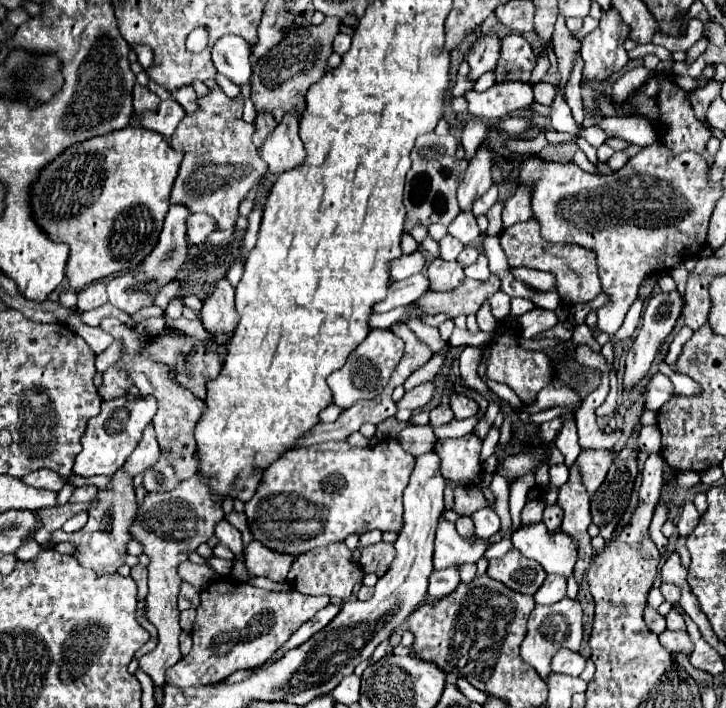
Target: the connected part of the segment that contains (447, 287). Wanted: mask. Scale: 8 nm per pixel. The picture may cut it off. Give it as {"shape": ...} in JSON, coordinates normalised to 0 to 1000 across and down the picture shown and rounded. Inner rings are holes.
{"shape":[[[601,363],[590,374],[590,397],[592,397],[592,403],[587,411],[603,411],[603,414],[623,411],[639,397],[636,374],[628,369],[612,369],[612,366]]]}

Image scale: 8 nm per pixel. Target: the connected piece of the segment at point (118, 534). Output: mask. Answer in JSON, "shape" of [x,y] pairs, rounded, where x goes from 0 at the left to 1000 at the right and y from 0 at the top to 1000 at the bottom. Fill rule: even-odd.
{"shape":[[[163,665],[154,671],[152,691],[138,691],[135,696],[135,713],[121,722],[121,739],[113,750],[102,756],[91,756],[81,747],[76,750],[69,761],[61,767],[62,774],[72,774],[84,766],[94,766],[102,770],[99,787],[113,798],[127,804],[132,812],[154,812],[160,809],[171,795],[174,795],[174,770],[182,764],[179,744],[185,739],[187,727],[187,702],[185,702],[185,688],[182,688],[182,674],[174,668]]]}

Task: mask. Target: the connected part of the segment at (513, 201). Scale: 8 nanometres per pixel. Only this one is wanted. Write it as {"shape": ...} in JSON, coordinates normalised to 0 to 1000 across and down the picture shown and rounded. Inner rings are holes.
{"shape":[[[716,264],[697,287],[694,287],[694,298],[691,298],[691,312],[694,312],[694,323],[716,315],[716,312],[727,312],[733,306],[730,298],[730,273],[727,264]]]}

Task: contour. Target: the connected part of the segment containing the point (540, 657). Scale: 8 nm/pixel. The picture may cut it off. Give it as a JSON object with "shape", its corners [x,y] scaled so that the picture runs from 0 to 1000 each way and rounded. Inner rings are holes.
{"shape":[[[777,843],[774,849],[763,852],[763,855],[738,855],[727,871],[727,894],[719,905],[716,914],[716,925],[719,931],[733,939],[747,959],[752,959],[752,953],[758,951],[758,934],[766,925],[769,917],[780,914],[785,919],[796,919],[799,908],[802,908],[802,857],[793,846],[782,846]]]}

